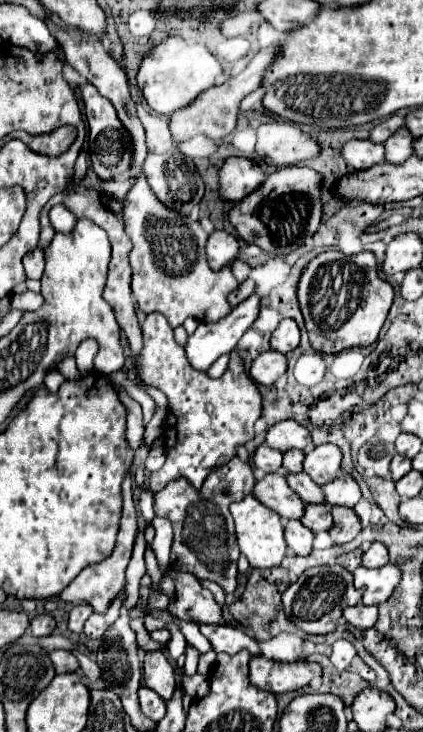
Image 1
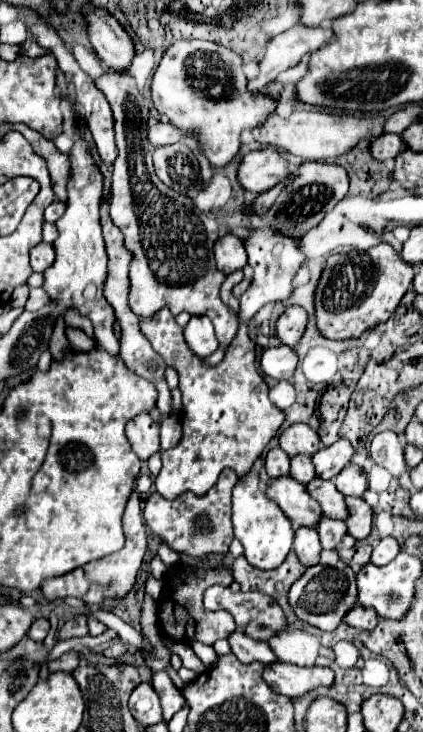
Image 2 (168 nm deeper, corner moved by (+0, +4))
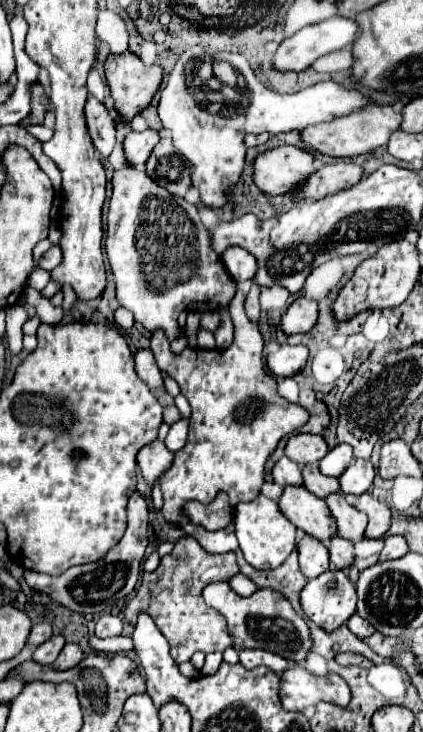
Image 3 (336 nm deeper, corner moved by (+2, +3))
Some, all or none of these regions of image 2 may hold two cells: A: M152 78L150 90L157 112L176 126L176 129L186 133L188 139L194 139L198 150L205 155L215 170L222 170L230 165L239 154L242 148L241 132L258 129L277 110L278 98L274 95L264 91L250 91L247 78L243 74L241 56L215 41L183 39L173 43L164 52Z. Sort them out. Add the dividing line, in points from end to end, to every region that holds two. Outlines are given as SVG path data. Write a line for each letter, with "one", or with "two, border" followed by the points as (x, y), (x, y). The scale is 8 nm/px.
A: one

